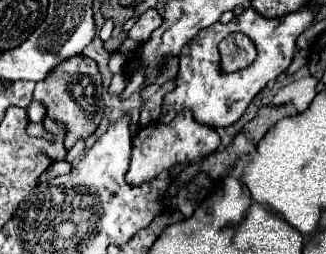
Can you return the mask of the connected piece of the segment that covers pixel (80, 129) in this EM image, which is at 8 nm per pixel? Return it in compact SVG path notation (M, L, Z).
M75 55L55 67L45 81L39 81L33 91L33 99L41 101L47 107L47 115L55 119L57 123L63 123L67 135L65 135L65 147L71 149L79 139L87 139L101 123L105 101L101 95L101 73L97 69L97 63L89 57Z

